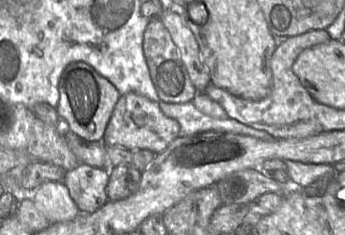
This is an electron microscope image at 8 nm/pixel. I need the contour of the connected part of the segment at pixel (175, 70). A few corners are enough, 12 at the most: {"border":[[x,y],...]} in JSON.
{"border":[[161,19],[143,34],[159,98],[186,103],[198,93]]}

